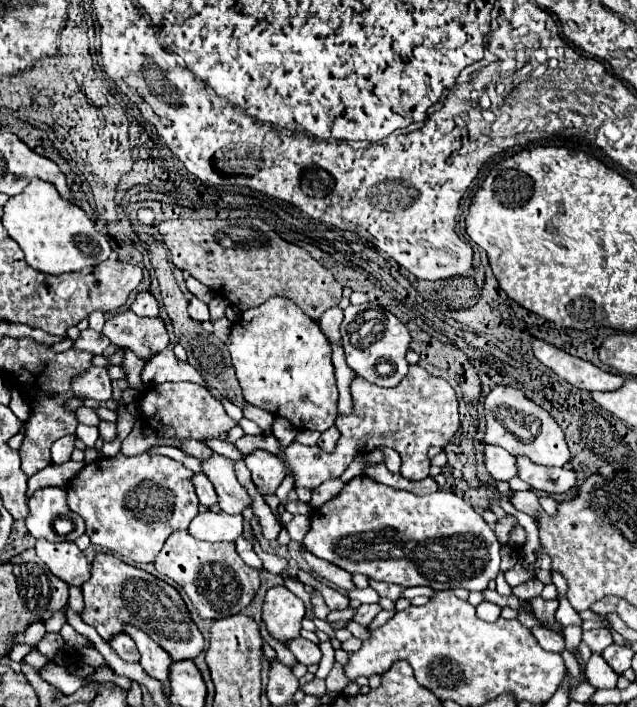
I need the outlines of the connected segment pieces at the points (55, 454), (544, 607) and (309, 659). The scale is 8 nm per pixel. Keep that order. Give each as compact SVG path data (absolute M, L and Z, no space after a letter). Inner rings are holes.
M67 435L63 439L57 439L53 445L51 445L51 459L55 465L61 465L61 463L67 463L71 459L71 451L75 449L73 445L75 441L75 435Z
M533 597L529 599L531 603L531 609L535 613L535 617L543 619L543 621L549 621L549 623L555 623L555 611L557 611L557 601L545 601L543 597Z
M303 637L291 641L287 647L293 651L296 660L306 666L318 664L322 658L322 652L319 646ZM303 645L305 645L305 649L303 649Z

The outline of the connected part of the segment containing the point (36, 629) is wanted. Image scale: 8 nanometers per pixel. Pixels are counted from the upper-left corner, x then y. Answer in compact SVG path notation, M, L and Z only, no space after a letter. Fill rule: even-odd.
M33 623L23 635L15 637L15 645L25 643L25 645L33 645L35 647L43 639L43 635L45 635L45 625L43 623Z

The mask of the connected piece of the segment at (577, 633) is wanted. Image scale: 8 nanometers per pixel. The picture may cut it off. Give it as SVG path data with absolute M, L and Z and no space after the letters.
M569 625L569 627L565 627L563 629L563 635L565 635L565 647L571 651L571 653L575 653L575 647L579 645L579 641L581 641L581 625Z

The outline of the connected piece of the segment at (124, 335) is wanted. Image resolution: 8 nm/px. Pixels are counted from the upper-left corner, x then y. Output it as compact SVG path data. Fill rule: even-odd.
M123 311L115 317L111 317L109 321L105 321L103 327L103 335L107 335L111 339L111 343L123 347L123 349L131 349L139 359L151 359L153 355L161 353L167 345L169 345L169 335L165 331L165 325L161 319L149 319L149 317L137 317L133 311Z

